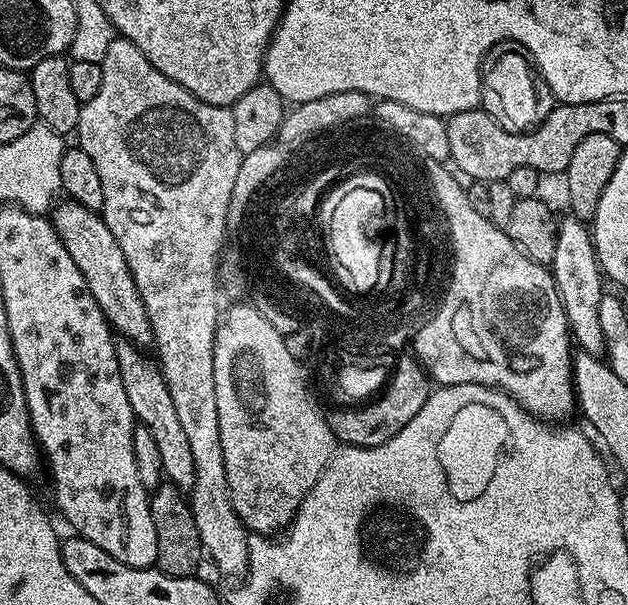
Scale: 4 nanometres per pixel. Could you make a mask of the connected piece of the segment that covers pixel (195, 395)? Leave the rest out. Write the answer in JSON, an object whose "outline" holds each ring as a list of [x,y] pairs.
{"outline":[[[116,36],[112,44],[108,44],[108,52],[104,52],[101,63],[104,77],[100,92],[82,103],[76,142],[88,152],[92,164],[96,164],[96,176],[100,176],[100,188],[104,188],[102,221],[108,224],[108,232],[116,236],[116,244],[120,244],[120,252],[124,252],[124,260],[128,260],[132,280],[136,280],[140,300],[144,300],[144,312],[148,312],[148,324],[152,324],[152,346],[158,349],[156,361],[168,384],[176,417],[184,427],[192,460],[196,463],[196,484],[188,501],[203,551],[209,561],[211,558],[218,565],[220,573],[238,580],[248,571],[248,531],[232,504],[228,472],[224,472],[220,415],[216,413],[214,337],[220,321],[218,269],[220,253],[227,241],[226,215],[234,196],[232,188],[237,184],[236,172],[240,172],[244,155],[236,148],[230,109],[201,102],[192,92],[176,84],[176,80],[168,80],[136,44]]]}

